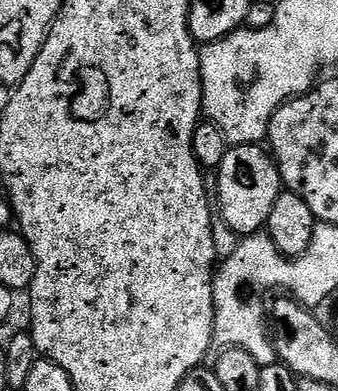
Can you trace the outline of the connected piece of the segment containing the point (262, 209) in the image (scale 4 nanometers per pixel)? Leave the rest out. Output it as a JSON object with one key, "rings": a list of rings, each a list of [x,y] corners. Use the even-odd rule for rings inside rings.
{"rings":[[[237,144],[228,147],[225,158],[217,169],[217,175],[217,212],[232,233],[245,237],[266,229],[267,219],[281,191],[279,168],[275,165],[270,151],[259,144]]]}

